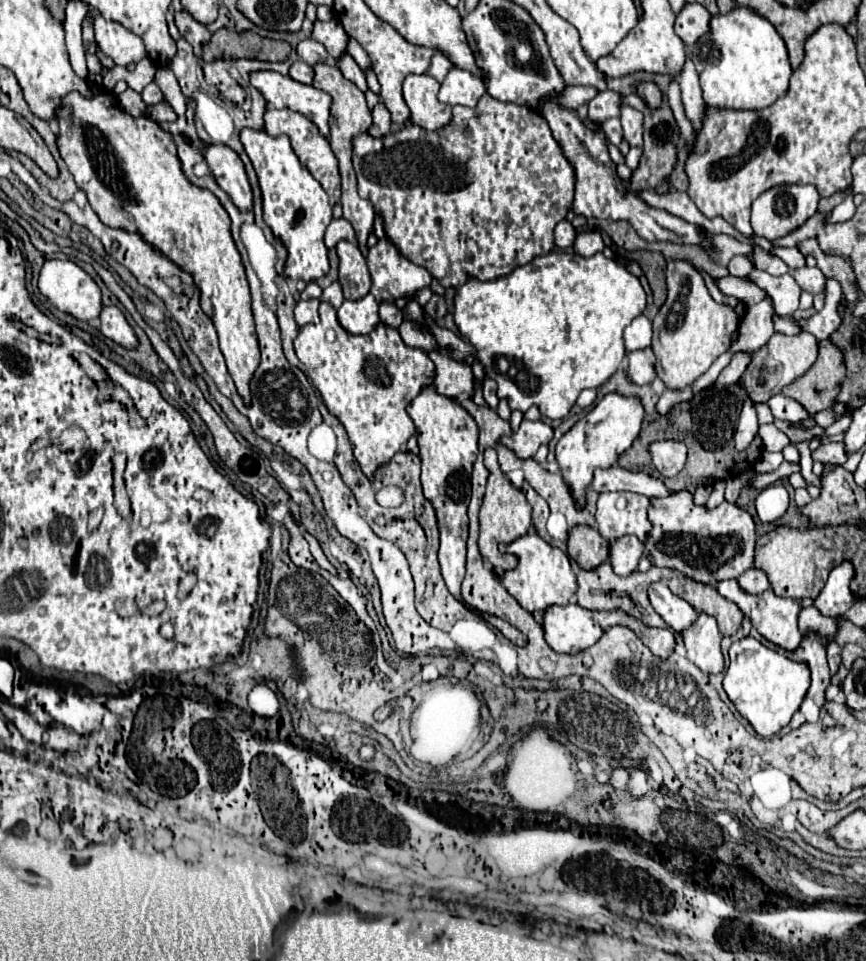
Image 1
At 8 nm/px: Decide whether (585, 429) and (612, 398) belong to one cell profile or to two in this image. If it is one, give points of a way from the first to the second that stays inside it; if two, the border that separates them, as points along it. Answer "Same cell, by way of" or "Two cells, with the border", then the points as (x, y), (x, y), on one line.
Same cell, by way of (589, 429), (610, 429)

